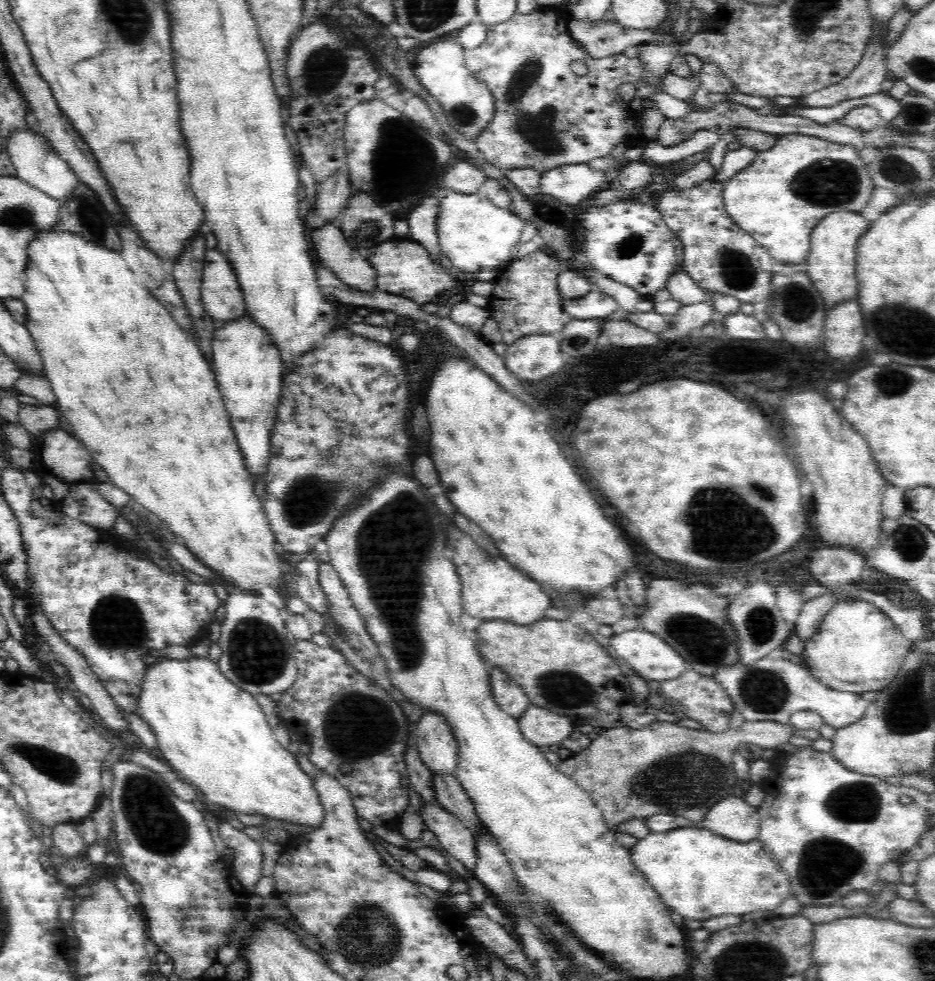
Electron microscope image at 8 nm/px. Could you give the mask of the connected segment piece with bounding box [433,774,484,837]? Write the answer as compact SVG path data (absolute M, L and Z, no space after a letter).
M454 774L433 775L433 791L442 808L452 812L474 834L474 837L478 837L482 835L484 829L479 822L474 803L469 799L463 786Z

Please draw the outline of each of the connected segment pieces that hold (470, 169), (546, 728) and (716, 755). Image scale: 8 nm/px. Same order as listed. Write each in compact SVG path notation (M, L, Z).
M470 162L454 164L442 180L442 186L462 194L474 194L486 182L486 174Z
M530 704L517 721L526 740L538 747L560 744L572 734L575 725L565 716L536 704Z
M772 720L744 721L740 727L726 732L708 732L688 729L676 723L654 721L641 729L631 729L625 725L604 729L590 746L582 752L574 753L561 760L557 769L569 776L580 788L583 788L598 805L605 823L614 828L621 822L634 818L646 818L656 814L671 814L678 818L688 818L692 822L703 820L706 813L718 800L732 796L732 790L738 780L733 765L733 754L739 752L740 744L754 744L762 749L779 750L781 744L796 736L797 728L792 723L782 724Z

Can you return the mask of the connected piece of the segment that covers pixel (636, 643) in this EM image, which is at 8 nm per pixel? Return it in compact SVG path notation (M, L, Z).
M629 630L610 637L611 646L616 650L618 659L623 660L627 667L630 667L635 674L646 680L672 680L682 676L689 669L684 658L676 652L672 646L666 644L659 636L646 630Z

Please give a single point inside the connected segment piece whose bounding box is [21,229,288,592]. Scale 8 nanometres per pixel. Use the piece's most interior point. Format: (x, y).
(158, 426)

